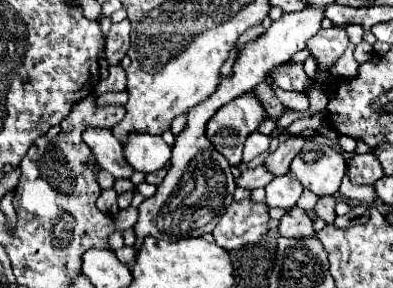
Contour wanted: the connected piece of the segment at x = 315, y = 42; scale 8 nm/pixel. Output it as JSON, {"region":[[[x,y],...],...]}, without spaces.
{"region":[[[330,27],[330,29],[320,29],[314,37],[308,39],[306,43],[306,49],[310,51],[310,55],[316,59],[318,63],[318,69],[322,73],[326,73],[326,79],[324,83],[326,85],[332,85],[336,83],[338,79],[330,73],[330,69],[334,67],[334,63],[342,57],[342,53],[346,51],[350,39],[348,39],[348,33],[340,27]]]}

